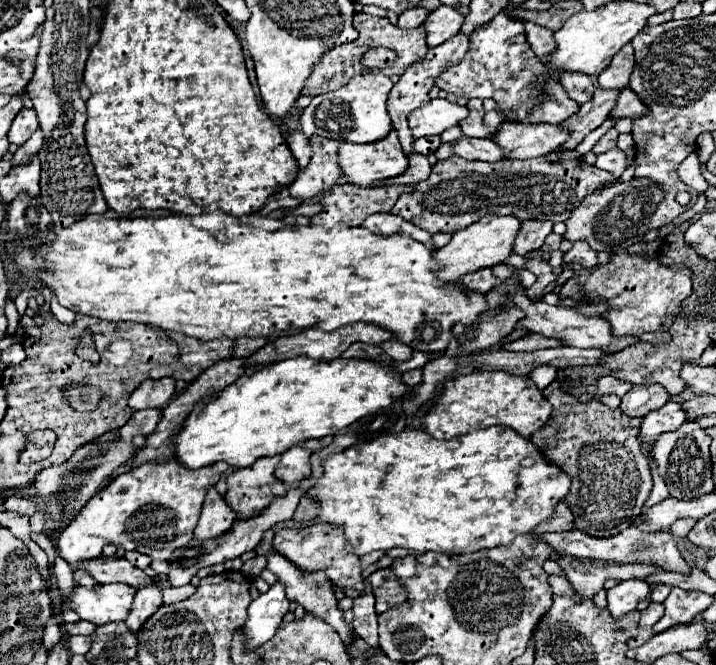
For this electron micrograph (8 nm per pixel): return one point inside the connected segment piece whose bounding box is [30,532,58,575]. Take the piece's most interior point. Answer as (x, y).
(40, 538)

